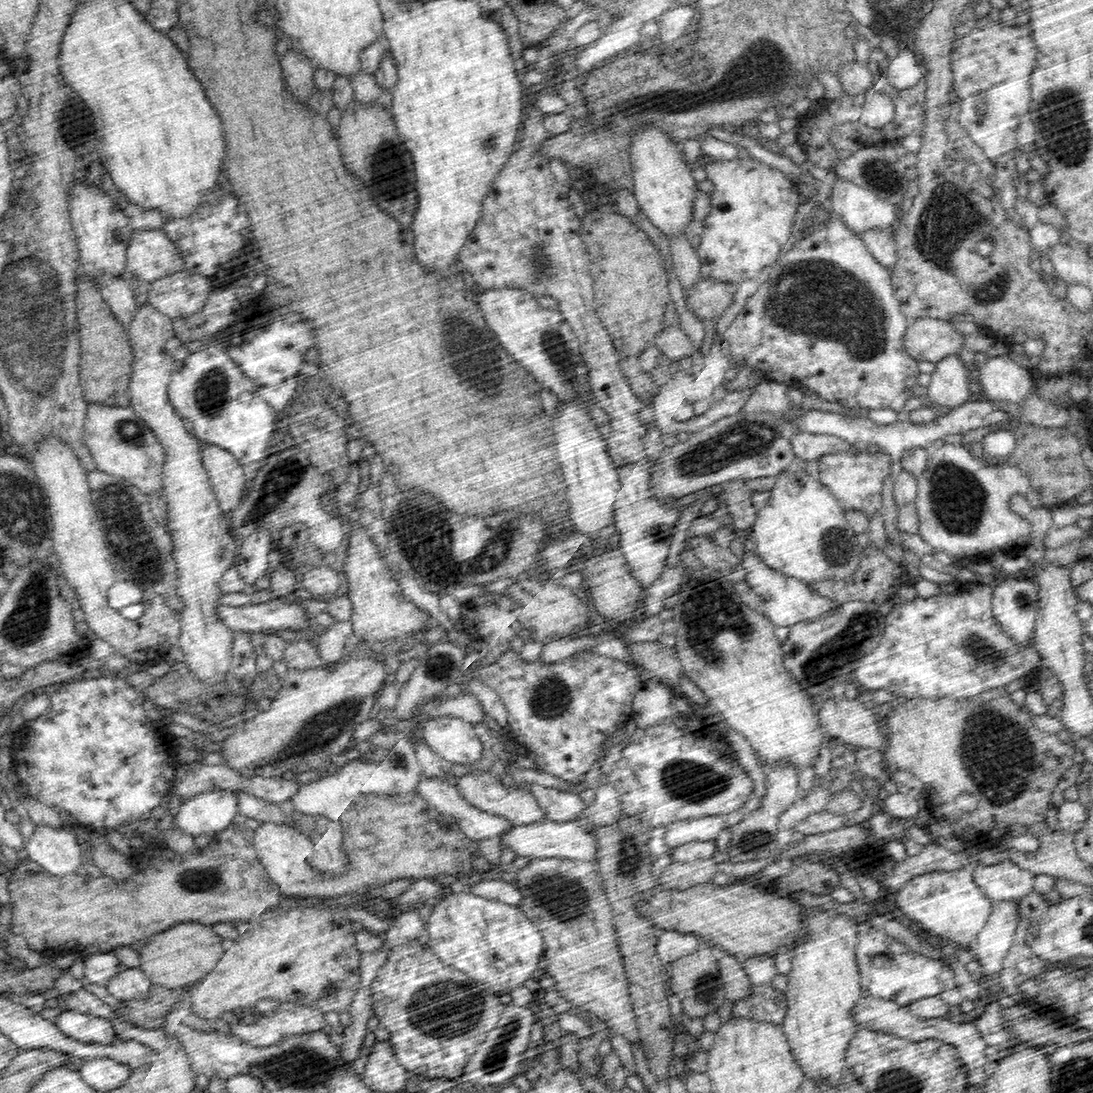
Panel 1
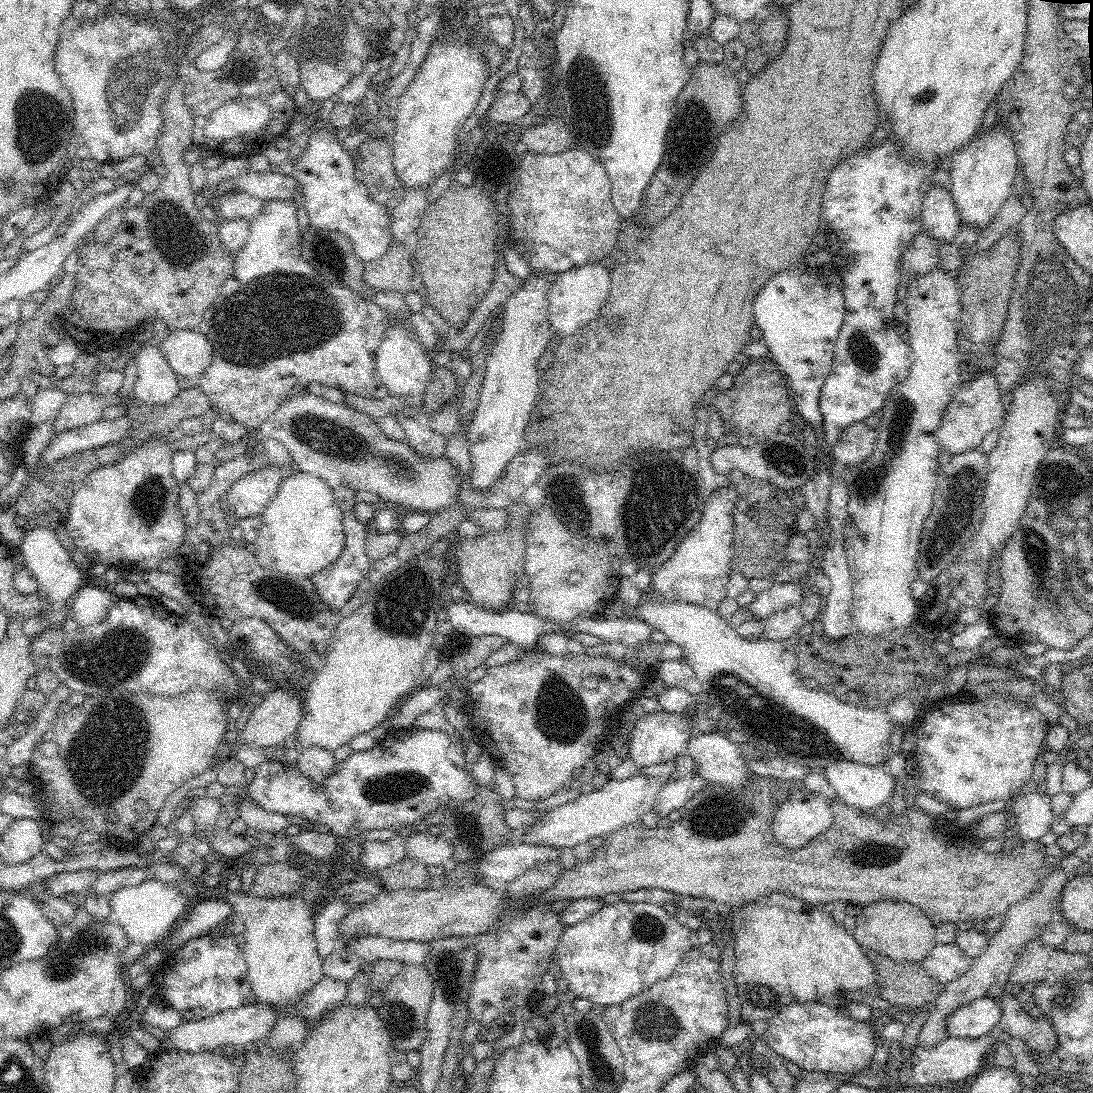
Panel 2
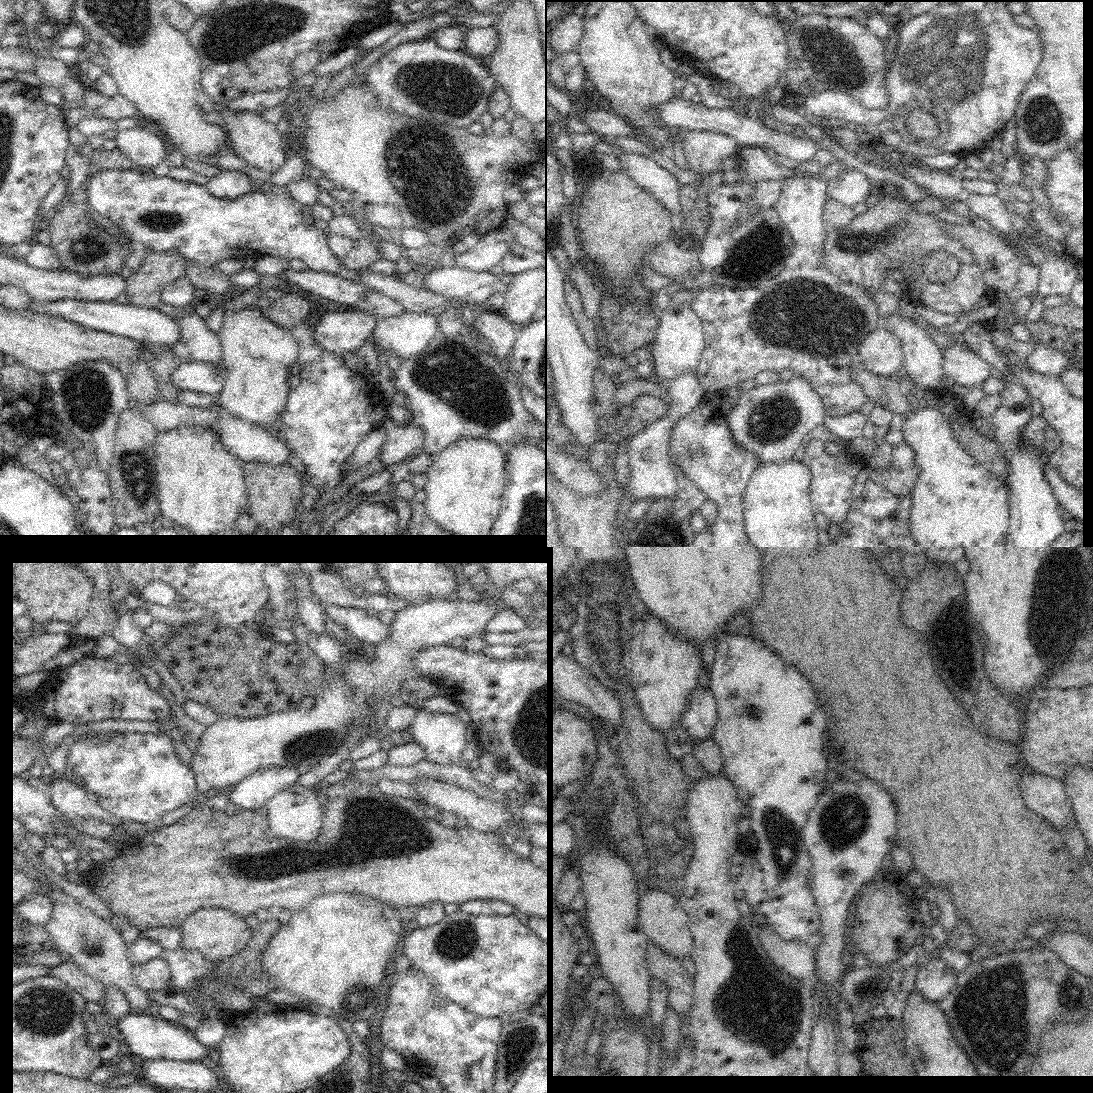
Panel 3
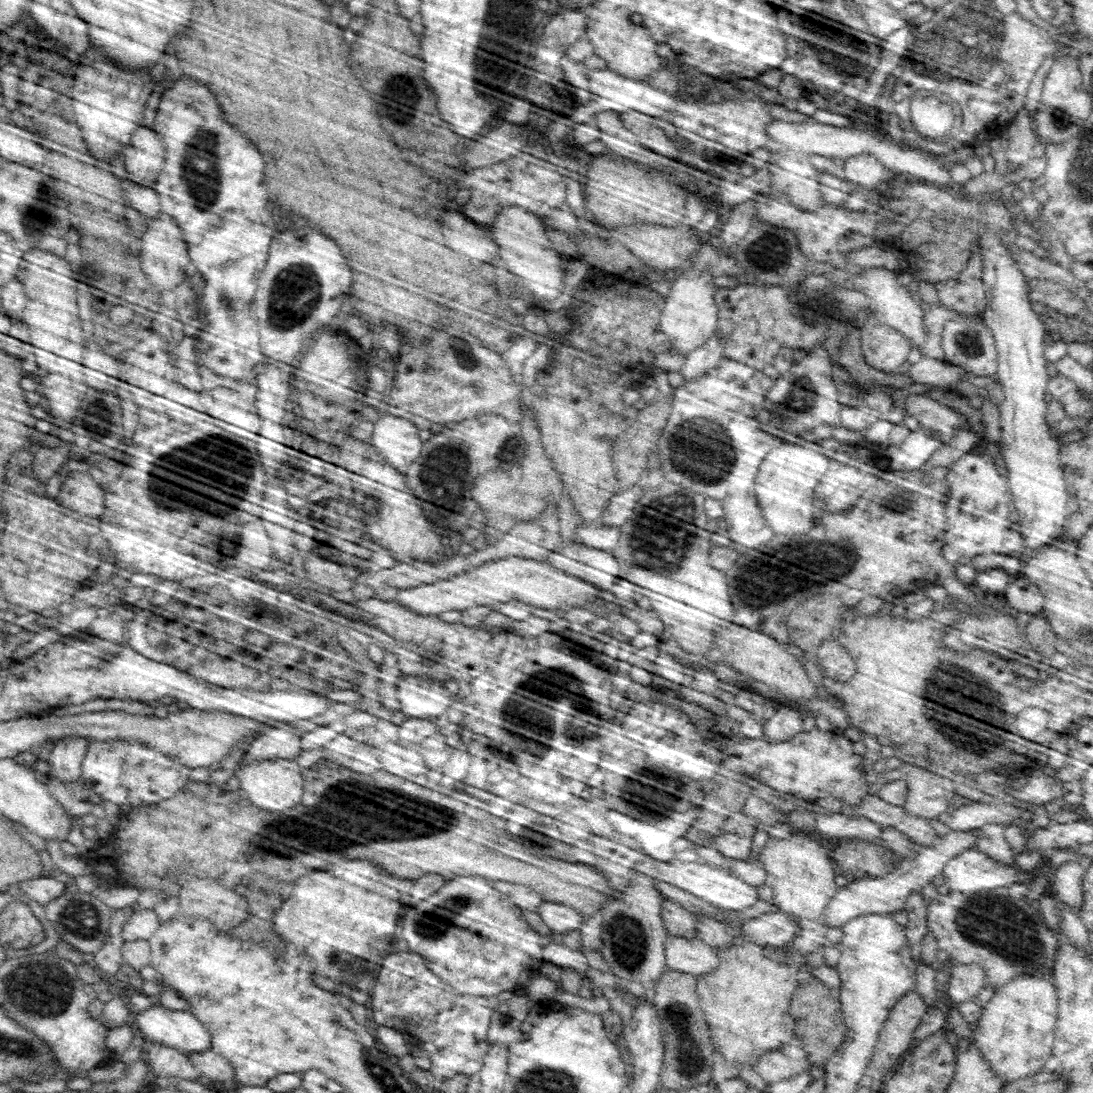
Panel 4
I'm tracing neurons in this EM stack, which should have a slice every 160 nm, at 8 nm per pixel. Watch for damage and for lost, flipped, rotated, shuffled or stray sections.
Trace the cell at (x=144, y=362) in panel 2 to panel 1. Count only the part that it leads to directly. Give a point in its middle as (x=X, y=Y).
(x=948, y=388)

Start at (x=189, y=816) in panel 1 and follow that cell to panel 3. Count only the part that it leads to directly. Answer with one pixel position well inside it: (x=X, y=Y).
(x=254, y=794)

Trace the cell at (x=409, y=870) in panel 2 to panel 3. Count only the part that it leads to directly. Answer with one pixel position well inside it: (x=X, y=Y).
(x=144, y=290)

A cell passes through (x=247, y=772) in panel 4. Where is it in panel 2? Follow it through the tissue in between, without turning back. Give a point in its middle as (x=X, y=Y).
(x=804, y=814)

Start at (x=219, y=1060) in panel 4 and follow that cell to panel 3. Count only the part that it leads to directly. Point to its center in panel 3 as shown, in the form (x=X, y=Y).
(x=163, y=1074)

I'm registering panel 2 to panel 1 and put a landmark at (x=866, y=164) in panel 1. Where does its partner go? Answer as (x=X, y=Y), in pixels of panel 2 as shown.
(x=237, y=179)

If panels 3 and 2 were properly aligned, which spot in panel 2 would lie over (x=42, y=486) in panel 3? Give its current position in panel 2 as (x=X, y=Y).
(x=501, y=1045)

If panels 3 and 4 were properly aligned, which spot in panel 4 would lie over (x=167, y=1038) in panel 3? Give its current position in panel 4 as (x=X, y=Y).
(x=154, y=1022)

